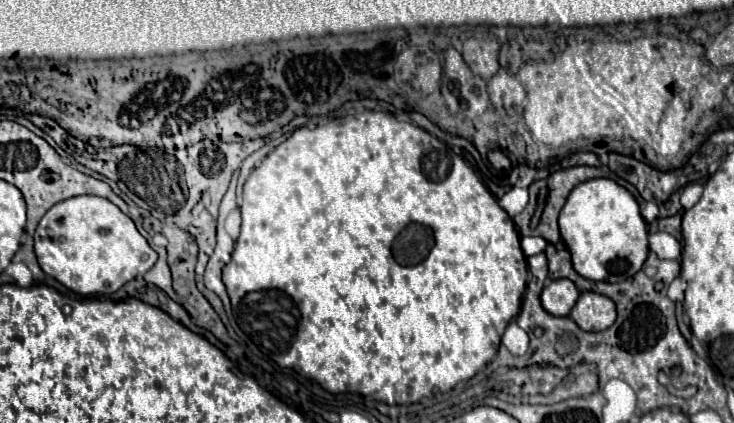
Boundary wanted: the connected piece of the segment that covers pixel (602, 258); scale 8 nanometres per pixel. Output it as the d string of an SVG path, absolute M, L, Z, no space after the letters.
M592 179L574 187L558 223L574 269L586 279L620 283L636 275L648 257L648 225L640 215L640 207L624 187L610 179Z

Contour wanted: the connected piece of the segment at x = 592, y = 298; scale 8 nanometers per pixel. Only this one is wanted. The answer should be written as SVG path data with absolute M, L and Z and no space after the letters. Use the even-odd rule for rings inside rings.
M584 291L570 311L570 317L582 331L604 331L616 321L616 305L604 295Z

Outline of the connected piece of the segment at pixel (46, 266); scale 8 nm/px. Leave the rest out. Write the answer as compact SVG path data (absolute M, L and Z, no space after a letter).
M80 195L56 203L38 223L38 229L34 233L34 251L46 275L54 277L64 287L80 295L110 295L134 277L144 275L148 269L152 269L158 259L156 251L138 233L134 221L124 215L114 203L96 195Z

